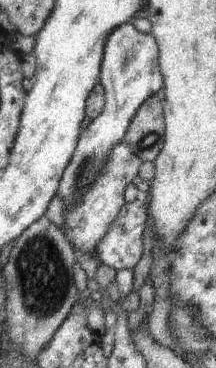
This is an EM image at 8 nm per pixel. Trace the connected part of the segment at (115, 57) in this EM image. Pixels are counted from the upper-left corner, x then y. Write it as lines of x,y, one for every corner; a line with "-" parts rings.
131,23
122,24
108,36
99,83
105,91
105,104
79,137
75,152
61,177
57,194
64,201
63,213
69,210
95,181
97,171
105,164
108,153
125,135
138,108
163,88
159,49
154,36
138,31

